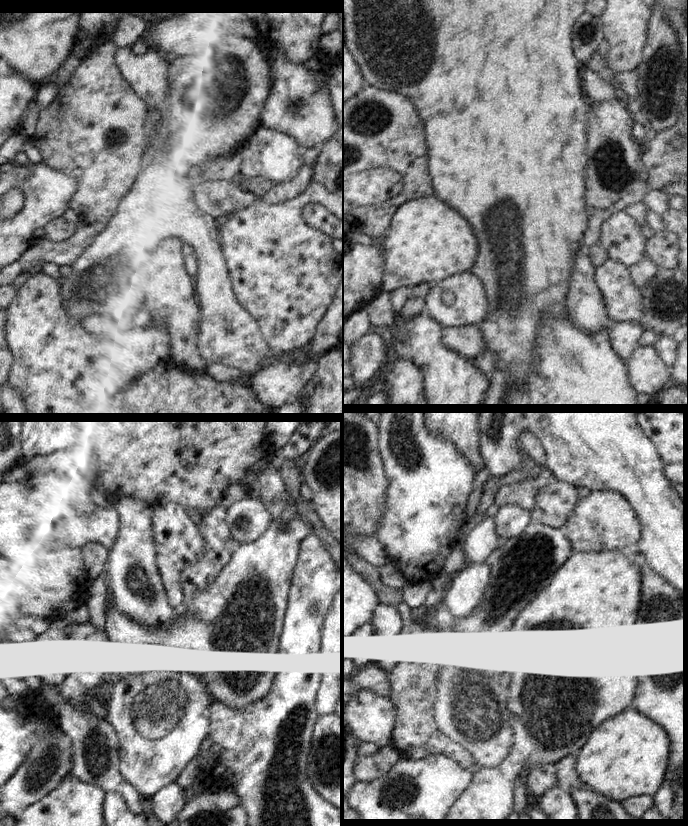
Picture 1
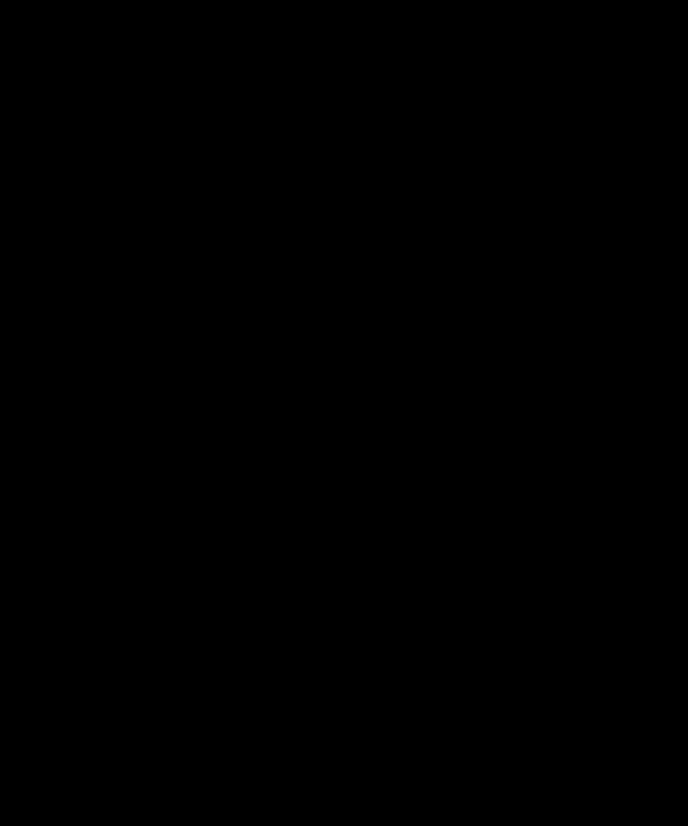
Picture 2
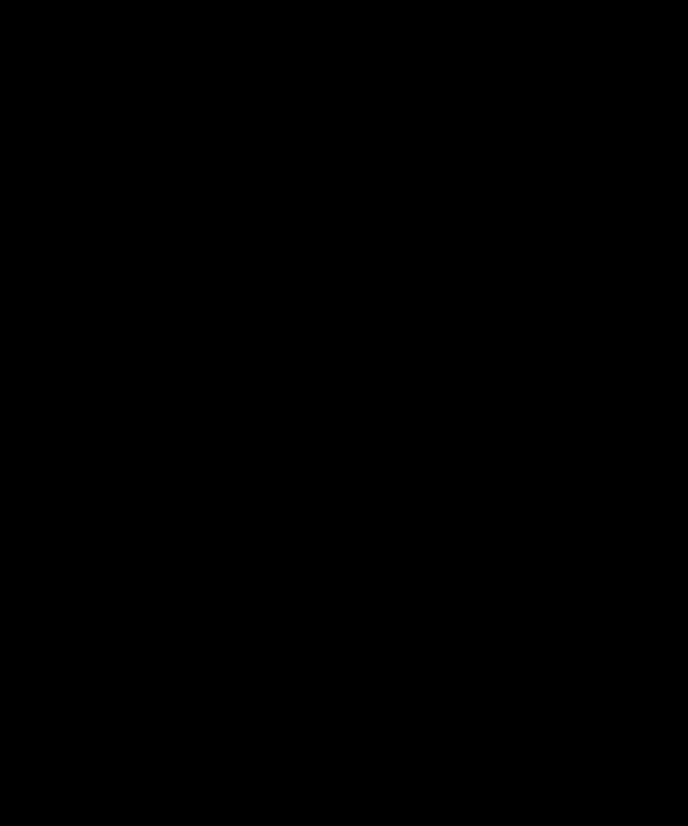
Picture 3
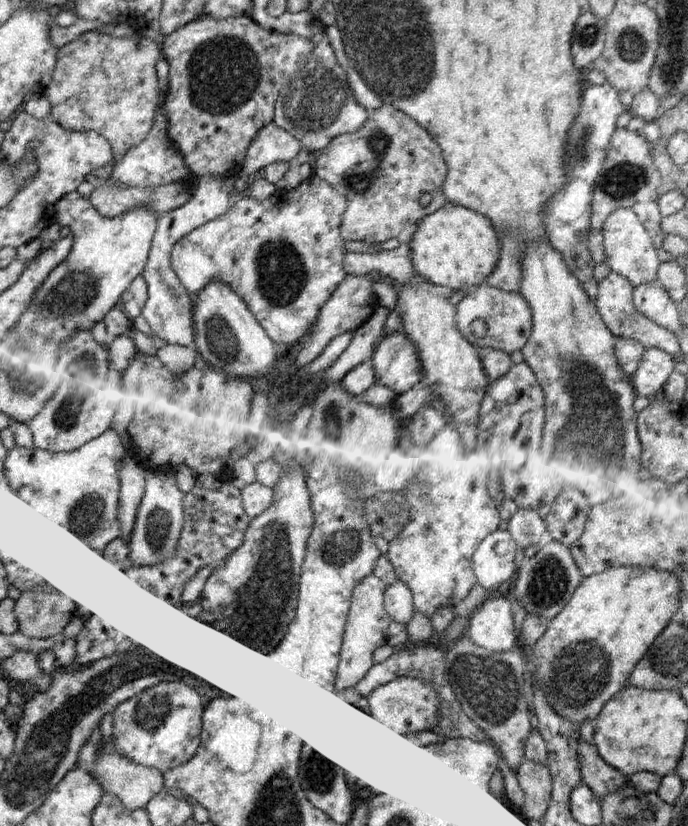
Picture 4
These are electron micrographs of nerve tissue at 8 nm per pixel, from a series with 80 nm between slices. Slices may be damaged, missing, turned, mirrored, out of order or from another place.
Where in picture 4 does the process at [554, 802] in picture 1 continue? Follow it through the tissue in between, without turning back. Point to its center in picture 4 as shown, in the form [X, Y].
[586, 810]

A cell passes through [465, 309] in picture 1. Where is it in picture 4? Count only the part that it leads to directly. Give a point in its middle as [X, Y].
[509, 321]

